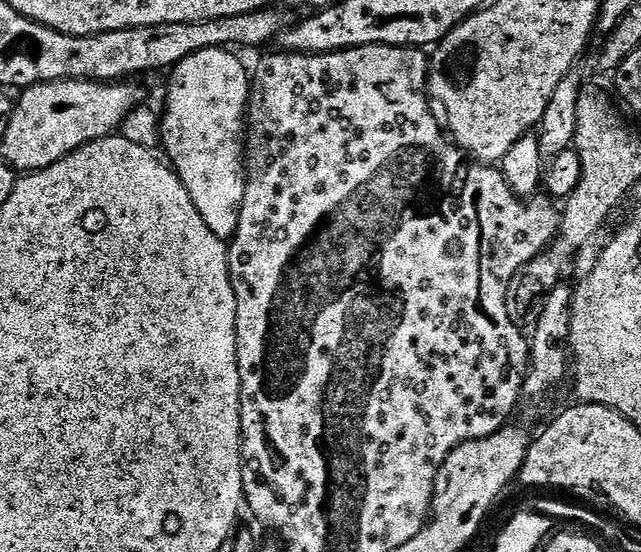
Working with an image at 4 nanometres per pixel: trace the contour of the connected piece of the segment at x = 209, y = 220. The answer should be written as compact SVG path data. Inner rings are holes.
M207 48L198 54L190 54L190 58L171 69L168 105L164 112L162 108L163 151L168 151L171 167L179 172L181 182L207 226L225 242L231 241L238 230L246 183L246 113L250 72L244 69L243 62L235 54L228 48Z

